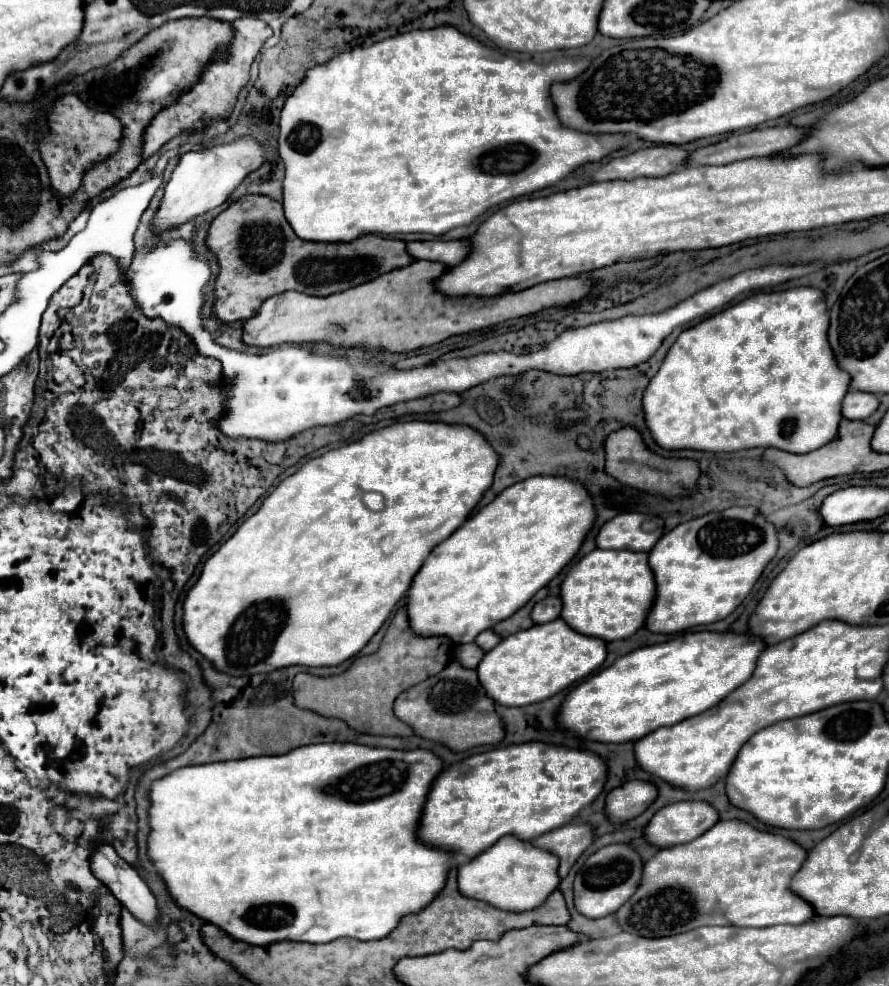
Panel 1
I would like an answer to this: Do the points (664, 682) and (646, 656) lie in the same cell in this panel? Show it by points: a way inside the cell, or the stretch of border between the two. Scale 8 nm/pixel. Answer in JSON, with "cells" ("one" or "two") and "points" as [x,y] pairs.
{"cells":"one","points":[[654,671]]}

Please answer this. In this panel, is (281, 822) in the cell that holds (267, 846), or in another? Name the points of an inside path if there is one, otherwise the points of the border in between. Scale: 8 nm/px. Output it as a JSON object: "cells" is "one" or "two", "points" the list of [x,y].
{"cells":"one","points":[[267,840]]}

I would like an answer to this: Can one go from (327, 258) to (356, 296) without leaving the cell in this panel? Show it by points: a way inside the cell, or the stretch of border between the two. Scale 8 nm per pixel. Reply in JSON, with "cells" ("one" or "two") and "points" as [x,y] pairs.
{"cells":"two","points":[[304,293],[317,297],[328,297],[335,293],[347,291],[351,287],[371,282],[372,279],[378,279],[381,275],[388,273]]}

